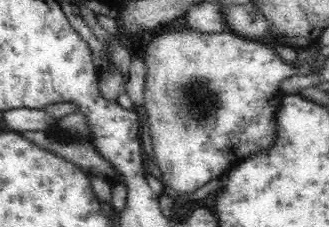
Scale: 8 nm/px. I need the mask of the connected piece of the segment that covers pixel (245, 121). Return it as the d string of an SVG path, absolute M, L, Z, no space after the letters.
M176 20L172 24L165 24L153 32L152 35L149 36L150 42L145 49L146 81L144 84L143 109L146 112L148 127L150 128L154 162L162 172L162 181L175 192L175 199L185 199L185 194L191 194L195 190L199 190L201 186L205 186L207 182L219 178L224 172L229 172L239 161L243 161L249 156L255 156L255 154L267 153L273 149L273 146L277 146L277 140L281 138L277 118L279 118L279 108L281 108L284 96L279 92L279 85L282 80L295 74L295 68L289 66L289 63L285 63L272 46L265 48L265 44L261 46L261 44L257 44L257 41L247 42L247 40L243 40L243 36L235 36L235 32L229 29L220 31L219 34L207 34L206 31L198 30L195 27L181 25L181 22Z

